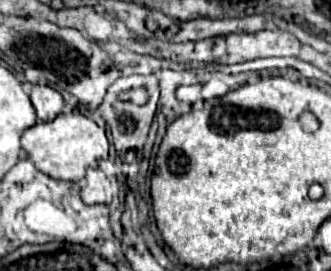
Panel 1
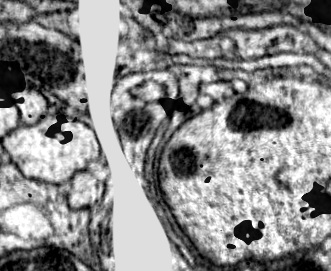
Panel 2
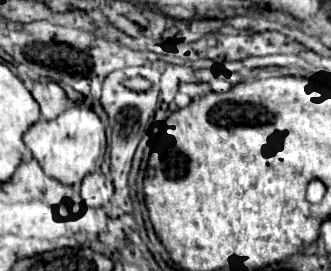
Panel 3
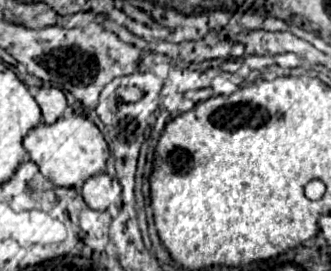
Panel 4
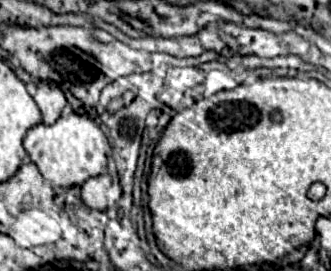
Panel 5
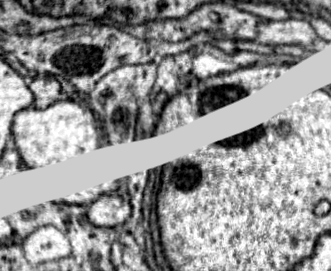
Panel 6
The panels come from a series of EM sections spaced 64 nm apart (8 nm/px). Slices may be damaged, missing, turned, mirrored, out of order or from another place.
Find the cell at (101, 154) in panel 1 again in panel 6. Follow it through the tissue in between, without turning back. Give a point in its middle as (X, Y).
(52, 140)

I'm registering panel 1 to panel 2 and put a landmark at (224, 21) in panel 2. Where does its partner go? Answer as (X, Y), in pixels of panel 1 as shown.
(213, 22)

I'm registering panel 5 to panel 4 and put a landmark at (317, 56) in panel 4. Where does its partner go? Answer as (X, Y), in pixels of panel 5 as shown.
(317, 58)

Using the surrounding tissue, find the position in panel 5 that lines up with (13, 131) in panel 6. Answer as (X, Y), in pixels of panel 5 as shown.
(28, 148)

